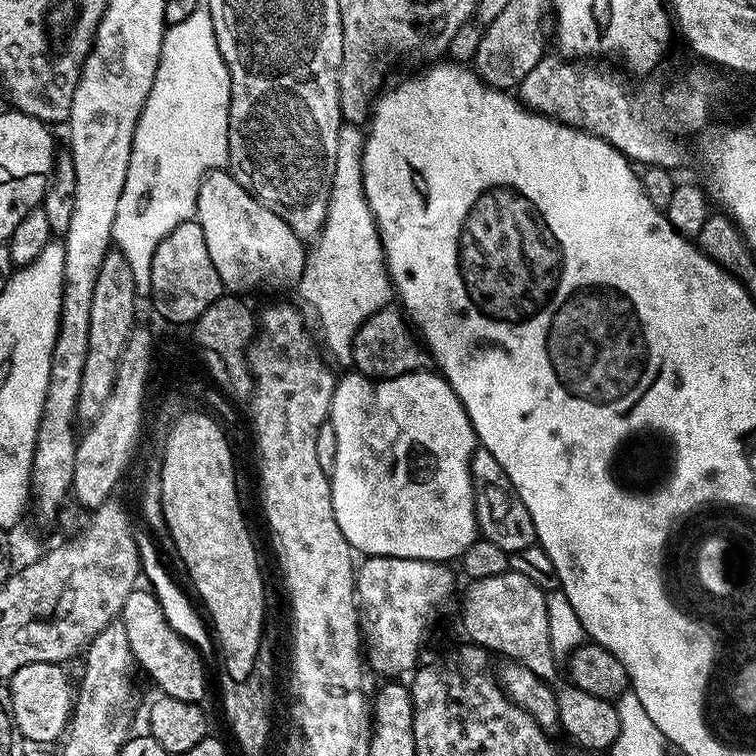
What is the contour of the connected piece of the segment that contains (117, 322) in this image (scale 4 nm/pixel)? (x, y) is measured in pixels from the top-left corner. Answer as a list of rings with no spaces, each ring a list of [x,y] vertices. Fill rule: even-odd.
[[[109,250],[102,258],[98,282],[94,282],[94,298],[90,301],[90,336],[86,364],[82,370],[82,390],[78,394],[76,407],[76,415],[81,421],[95,420],[106,398],[110,398],[118,358],[137,323],[136,300],[138,301],[138,289],[134,282],[134,270],[130,270],[130,262],[120,251]]]

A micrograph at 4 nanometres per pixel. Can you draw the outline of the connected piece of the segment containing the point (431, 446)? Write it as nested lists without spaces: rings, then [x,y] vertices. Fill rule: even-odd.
[[[417,370],[395,376],[389,380],[375,380],[371,376],[363,376],[358,371],[349,371],[349,376],[341,375],[336,382],[332,408],[328,411],[328,419],[334,426],[334,438],[338,442],[338,454],[334,458],[334,470],[330,473],[332,482],[332,501],[334,502],[334,518],[338,518],[338,530],[346,534],[346,542],[365,557],[389,556],[390,558],[414,558],[415,560],[435,560],[452,562],[463,556],[478,539],[476,527],[476,491],[472,485],[472,456],[476,453],[478,441],[476,431],[464,409],[464,403],[454,394],[448,381],[439,371]]]

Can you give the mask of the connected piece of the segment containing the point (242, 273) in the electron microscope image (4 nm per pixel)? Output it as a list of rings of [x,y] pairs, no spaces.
[[[216,169],[204,176],[196,199],[196,219],[202,226],[206,248],[213,259],[214,268],[227,291],[242,294],[244,290],[256,288],[280,290],[288,287],[291,289],[297,285],[306,266],[308,250],[305,241],[294,234],[294,230],[282,218],[258,203],[230,172]]]

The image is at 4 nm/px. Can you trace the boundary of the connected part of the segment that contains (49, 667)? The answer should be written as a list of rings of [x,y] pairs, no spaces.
[[[34,662],[22,666],[7,685],[12,696],[12,716],[16,719],[16,728],[25,741],[33,740],[33,745],[48,746],[56,735],[59,737],[65,731],[70,719],[70,688],[68,692],[68,680],[63,670],[60,664]]]

